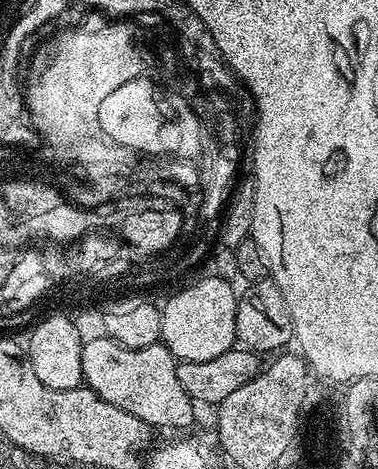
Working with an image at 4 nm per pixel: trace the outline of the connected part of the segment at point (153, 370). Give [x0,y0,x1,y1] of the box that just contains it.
[81,338,196,429]

